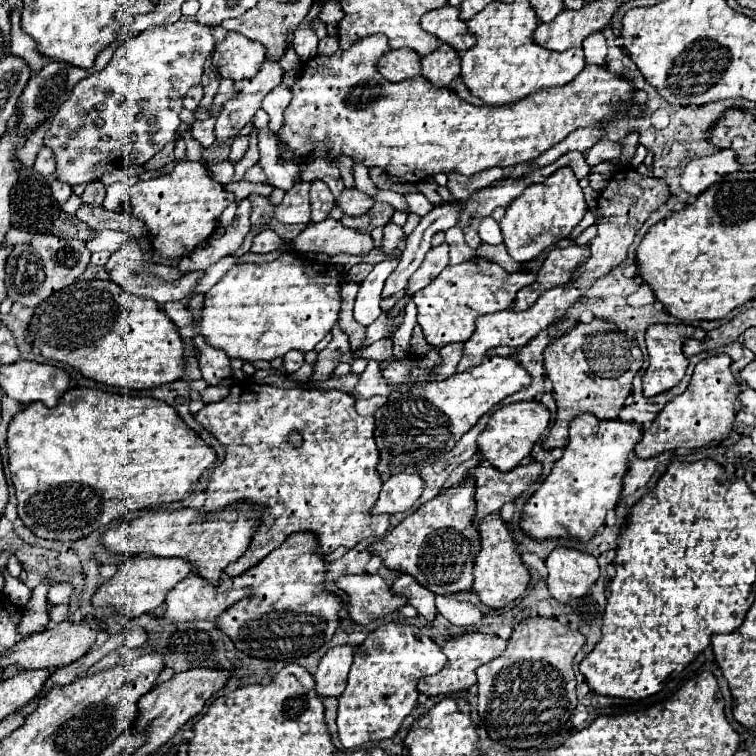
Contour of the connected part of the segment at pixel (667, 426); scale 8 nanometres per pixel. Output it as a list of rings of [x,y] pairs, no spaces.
[[[725,353],[701,359],[695,365],[689,387],[683,395],[671,399],[657,419],[645,429],[643,439],[635,445],[635,455],[641,459],[653,457],[663,451],[679,447],[705,447],[709,443],[723,441],[733,431],[733,419],[737,417],[739,381],[731,373],[731,357]]]

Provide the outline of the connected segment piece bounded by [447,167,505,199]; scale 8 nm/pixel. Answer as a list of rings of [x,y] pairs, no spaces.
[[[487,169],[483,173],[477,173],[477,175],[461,175],[457,171],[451,171],[447,175],[447,189],[451,191],[451,195],[455,199],[465,199],[469,197],[469,193],[473,193],[475,189],[481,189],[481,187],[487,187],[491,183],[495,183],[497,179],[501,179],[505,175],[505,169]]]

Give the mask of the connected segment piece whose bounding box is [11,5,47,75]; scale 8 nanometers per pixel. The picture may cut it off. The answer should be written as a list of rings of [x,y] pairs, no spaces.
[[[17,5],[11,11],[11,53],[15,57],[25,59],[25,63],[31,67],[33,75],[39,73],[43,69],[43,65],[47,63],[47,57],[43,53],[39,53],[35,39],[21,29],[21,5]]]

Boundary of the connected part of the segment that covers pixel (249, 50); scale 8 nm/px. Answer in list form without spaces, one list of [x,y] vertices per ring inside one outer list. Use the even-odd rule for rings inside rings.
[[[227,33],[227,37],[215,45],[211,59],[221,77],[239,81],[255,77],[267,59],[267,51],[263,45],[243,37],[241,33]]]

